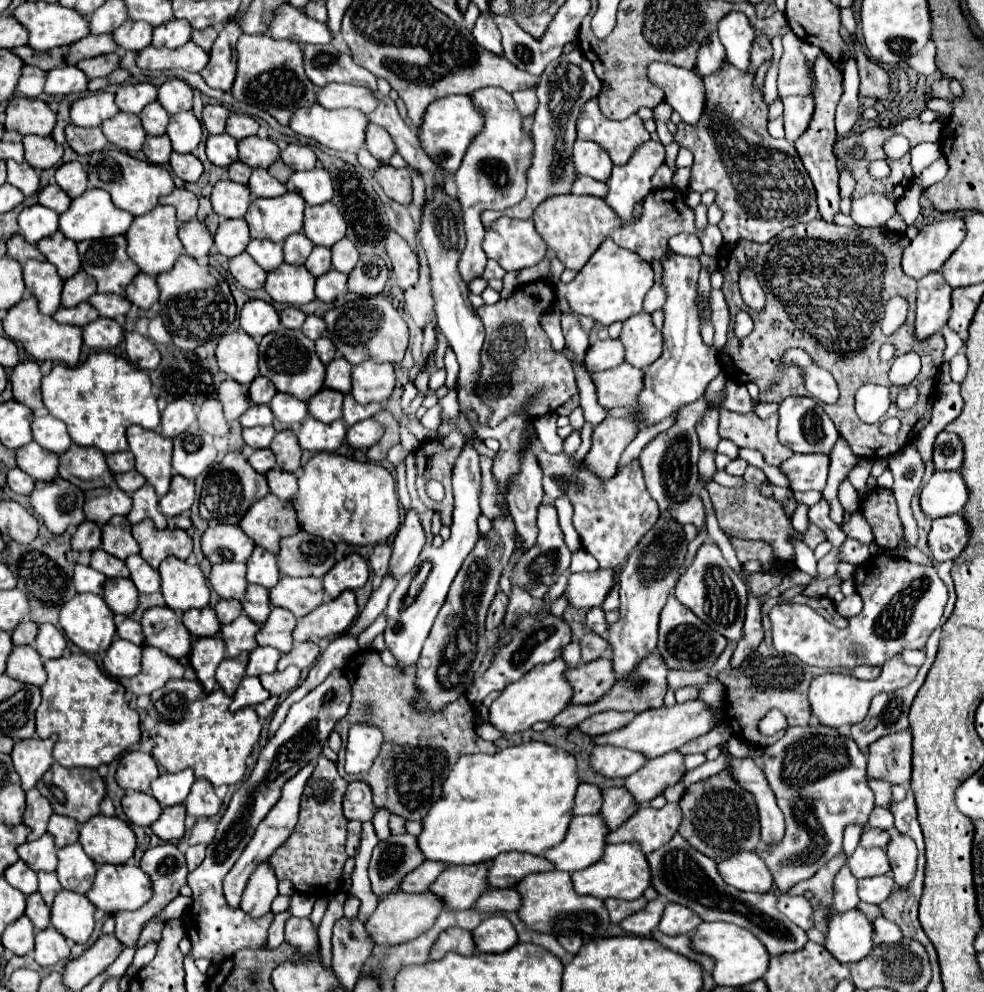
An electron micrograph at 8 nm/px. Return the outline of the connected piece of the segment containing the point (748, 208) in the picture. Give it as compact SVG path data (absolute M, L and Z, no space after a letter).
M764 34L756 36L754 48L752 48L752 64L750 72L738 72L732 64L726 64L722 72L716 72L714 76L704 78L706 84L706 112L696 126L688 126L684 122L678 124L678 132L674 140L680 146L686 146L694 154L692 164L692 178L690 188L696 192L716 190L716 204L724 210L724 218L720 220L720 230L724 236L724 242L736 242L736 240L752 240L752 242L768 242L770 238L778 236L784 228L796 222L810 222L818 218L818 202L814 184L800 162L798 154L794 152L794 146L786 140L774 140L768 130L768 106L762 102L762 92L754 90L752 78L756 68L772 54L770 40Z

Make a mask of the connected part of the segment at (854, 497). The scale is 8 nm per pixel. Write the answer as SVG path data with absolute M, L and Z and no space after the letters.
M844 480L840 484L840 490L838 490L838 500L842 504L842 508L846 510L844 512L844 522L848 522L851 517L851 513L856 512L860 508L860 498L858 498L858 492L852 488L852 484L848 480Z

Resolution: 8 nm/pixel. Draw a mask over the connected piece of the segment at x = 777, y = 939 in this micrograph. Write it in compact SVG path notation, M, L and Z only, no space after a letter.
M676 834L668 844L664 844L660 850L652 852L646 856L650 860L650 868L654 874L652 886L668 898L668 902L678 902L682 906L688 906L694 910L702 920L706 922L732 922L736 926L742 926L766 946L766 950L776 956L776 954L786 954L786 952L796 952L802 950L804 944L808 942L806 932L798 928L796 924L790 924L786 916L778 910L778 898L772 892L766 894L752 894L752 892L742 892L736 888L730 888L720 872L714 860L708 856L702 856L700 852L694 852L686 840L682 840L680 834Z

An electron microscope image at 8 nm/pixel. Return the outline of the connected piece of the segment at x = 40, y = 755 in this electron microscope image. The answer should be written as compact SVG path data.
M32 736L30 740L18 740L14 744L14 768L22 778L22 790L28 792L36 786L36 782L46 774L46 770L52 766L52 750L58 742L58 736L50 738L38 738Z

